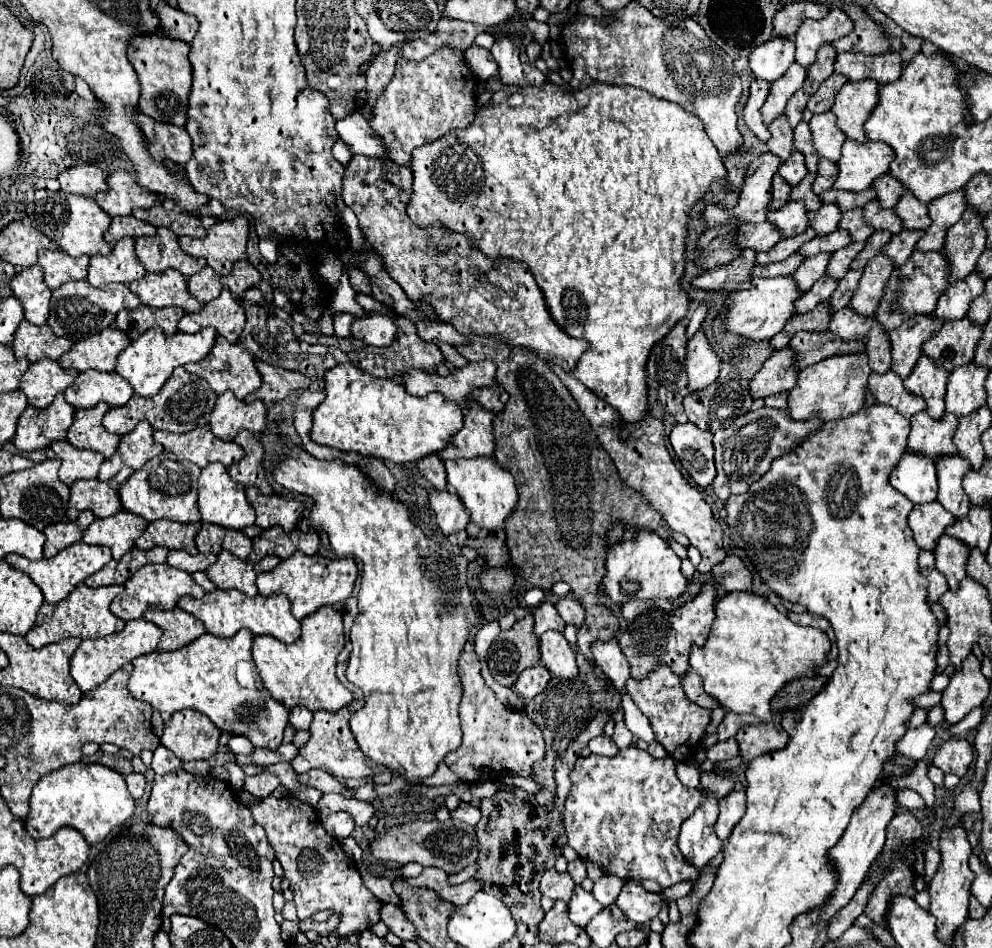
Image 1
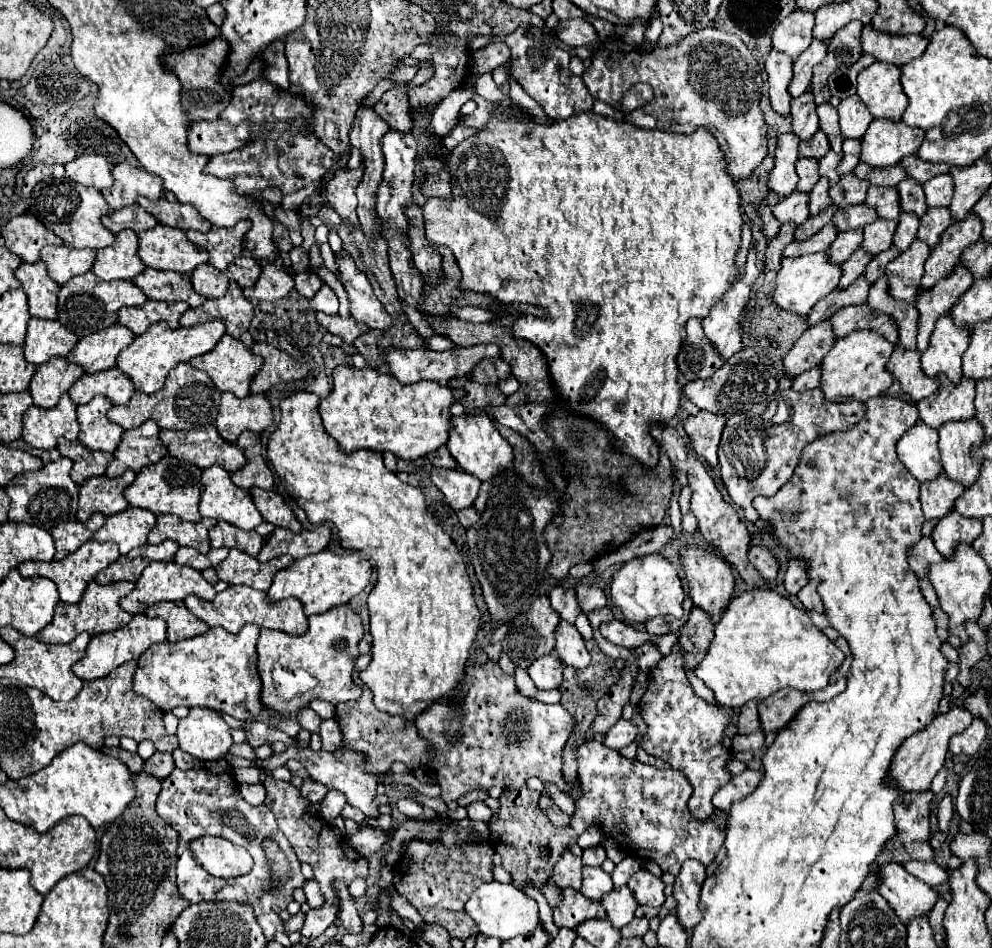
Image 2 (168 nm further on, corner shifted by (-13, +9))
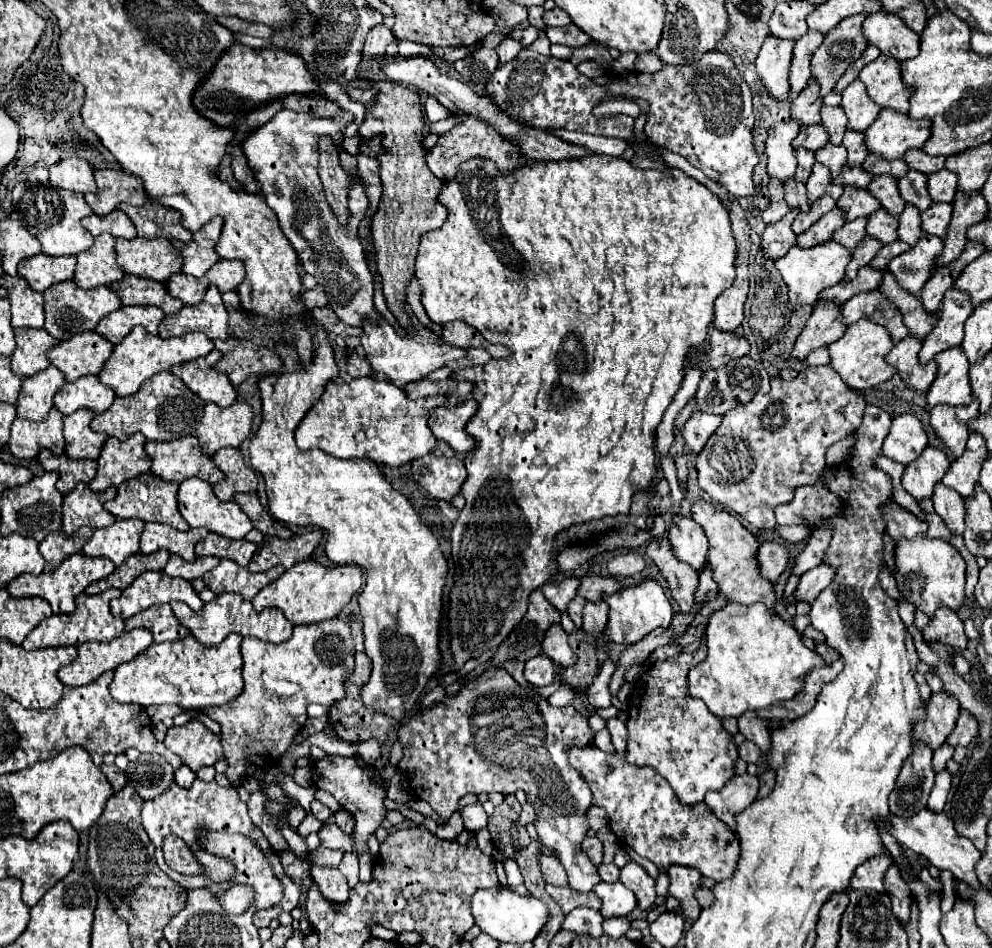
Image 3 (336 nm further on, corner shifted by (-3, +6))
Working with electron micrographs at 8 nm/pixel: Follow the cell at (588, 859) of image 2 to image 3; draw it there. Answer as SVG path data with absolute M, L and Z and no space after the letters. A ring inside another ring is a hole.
M586 837L582 841L582 851L586 853L586 857L594 863L600 865L602 863L602 843L596 837Z

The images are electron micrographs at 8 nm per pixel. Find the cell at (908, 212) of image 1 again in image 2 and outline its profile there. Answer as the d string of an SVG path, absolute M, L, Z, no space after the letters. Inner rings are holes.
M940 174L940 176L936 176L924 184L924 192L926 192L926 202L930 208L950 206L954 182L952 182L950 174Z

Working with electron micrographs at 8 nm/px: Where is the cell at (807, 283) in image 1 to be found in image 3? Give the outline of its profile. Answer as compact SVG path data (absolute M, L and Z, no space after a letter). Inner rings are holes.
M856 219L856 221L848 221L844 223L840 229L836 229L836 233L832 235L832 239L840 245L844 245L846 249L854 251L854 247L866 237L866 219Z

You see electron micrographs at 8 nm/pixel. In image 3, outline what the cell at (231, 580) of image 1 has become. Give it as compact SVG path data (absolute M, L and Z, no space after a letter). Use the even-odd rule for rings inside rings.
M220 559L220 565L204 573L204 583L216 593L240 593L244 599L252 599L260 589L278 579L286 569L276 565L262 573L252 573L246 567L236 565L232 559Z

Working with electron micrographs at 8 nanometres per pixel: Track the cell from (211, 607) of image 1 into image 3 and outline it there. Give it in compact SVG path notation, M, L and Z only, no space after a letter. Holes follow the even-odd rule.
M224 593L214 597L210 603L206 603L202 607L202 611L192 611L188 605L184 605L182 601L170 601L174 615L178 617L178 621L184 623L184 627L190 629L190 633L202 643L202 645L218 645L220 641L224 641L224 637L230 631L236 631L240 635L254 635L258 639L264 641L272 641L272 643L282 643L286 639L292 637L292 623L284 617L284 613L280 609L264 609L260 613L254 611L252 603L236 593Z

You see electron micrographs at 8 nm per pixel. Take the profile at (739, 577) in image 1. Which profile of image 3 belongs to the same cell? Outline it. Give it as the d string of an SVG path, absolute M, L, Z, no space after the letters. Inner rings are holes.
M762 543L758 547L756 559L758 559L760 575L774 583L780 577L780 573L786 569L788 551L786 551L786 547L782 547L778 543Z

